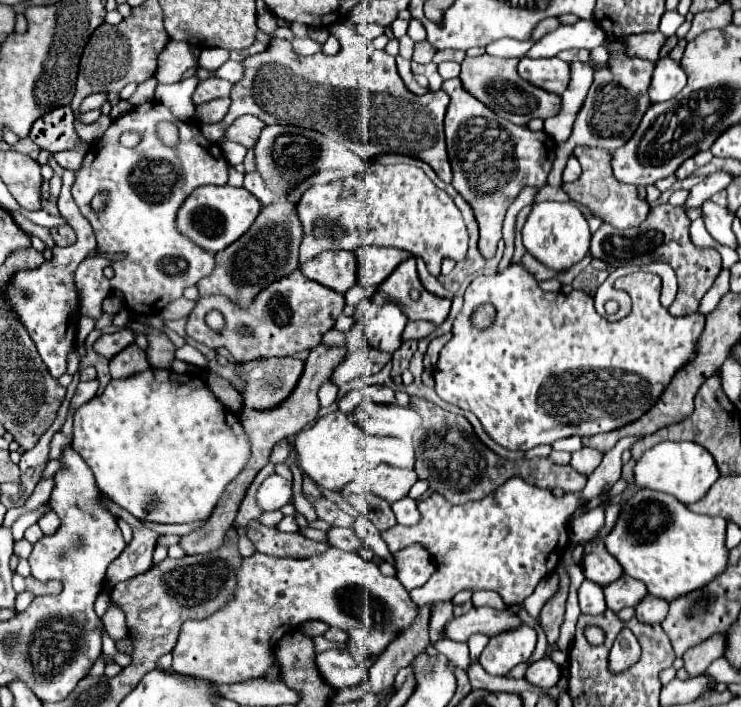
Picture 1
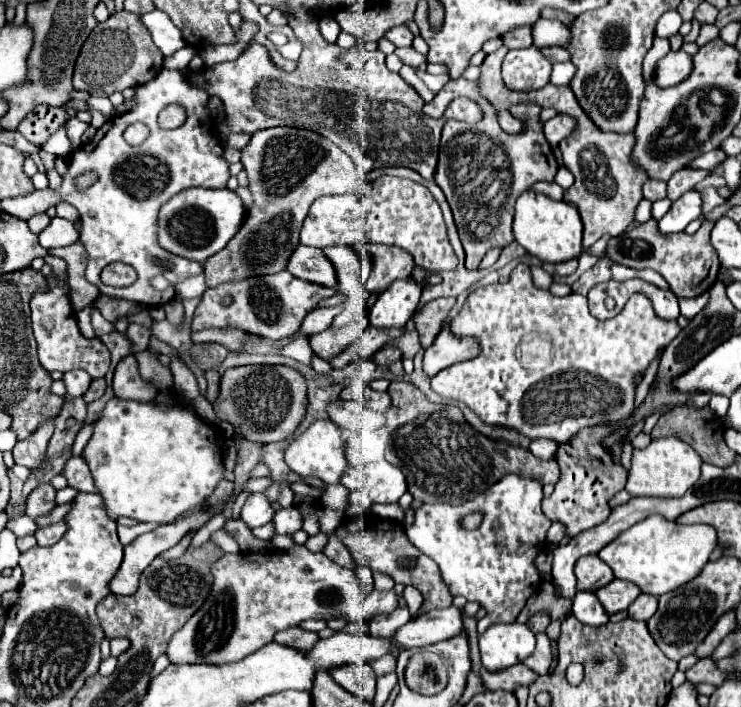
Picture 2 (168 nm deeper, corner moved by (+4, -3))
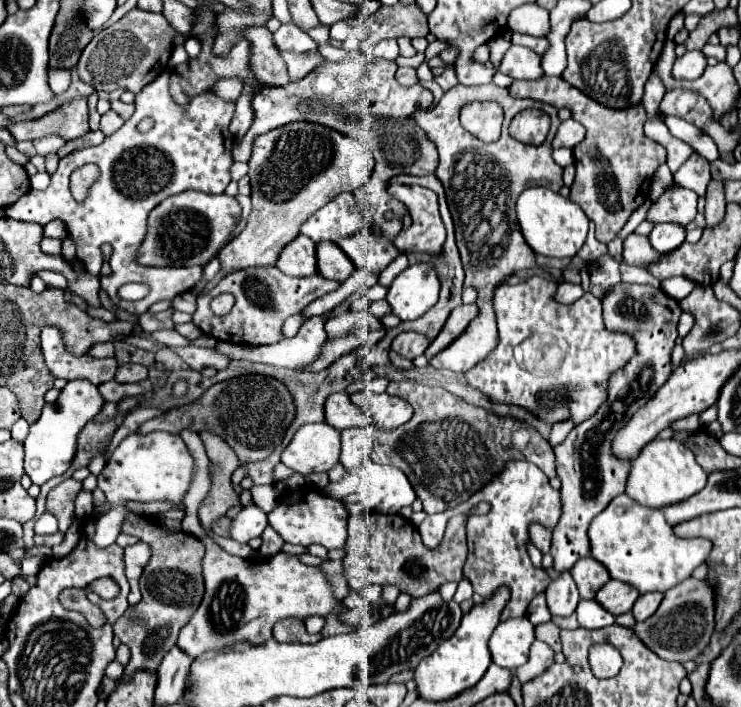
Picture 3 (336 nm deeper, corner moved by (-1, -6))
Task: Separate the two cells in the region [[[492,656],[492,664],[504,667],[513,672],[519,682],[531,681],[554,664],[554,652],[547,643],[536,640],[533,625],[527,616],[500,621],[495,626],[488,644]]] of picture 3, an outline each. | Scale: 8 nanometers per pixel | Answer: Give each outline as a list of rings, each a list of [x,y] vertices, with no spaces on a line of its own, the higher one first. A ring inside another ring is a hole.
[[[527,616],[500,621],[488,644],[492,664],[514,672],[528,661],[531,644],[535,641],[536,634]]]
[[[536,640],[531,644],[528,661],[513,672],[513,677],[519,682],[531,681],[554,664],[554,652],[547,643]]]

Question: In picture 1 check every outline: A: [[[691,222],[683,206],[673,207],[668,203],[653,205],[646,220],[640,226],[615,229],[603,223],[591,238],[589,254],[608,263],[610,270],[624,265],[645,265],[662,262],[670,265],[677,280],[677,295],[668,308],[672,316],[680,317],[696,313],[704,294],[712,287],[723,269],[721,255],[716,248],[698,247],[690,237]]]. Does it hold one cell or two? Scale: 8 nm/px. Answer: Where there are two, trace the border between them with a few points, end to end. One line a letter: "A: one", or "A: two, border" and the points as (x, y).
A: one

